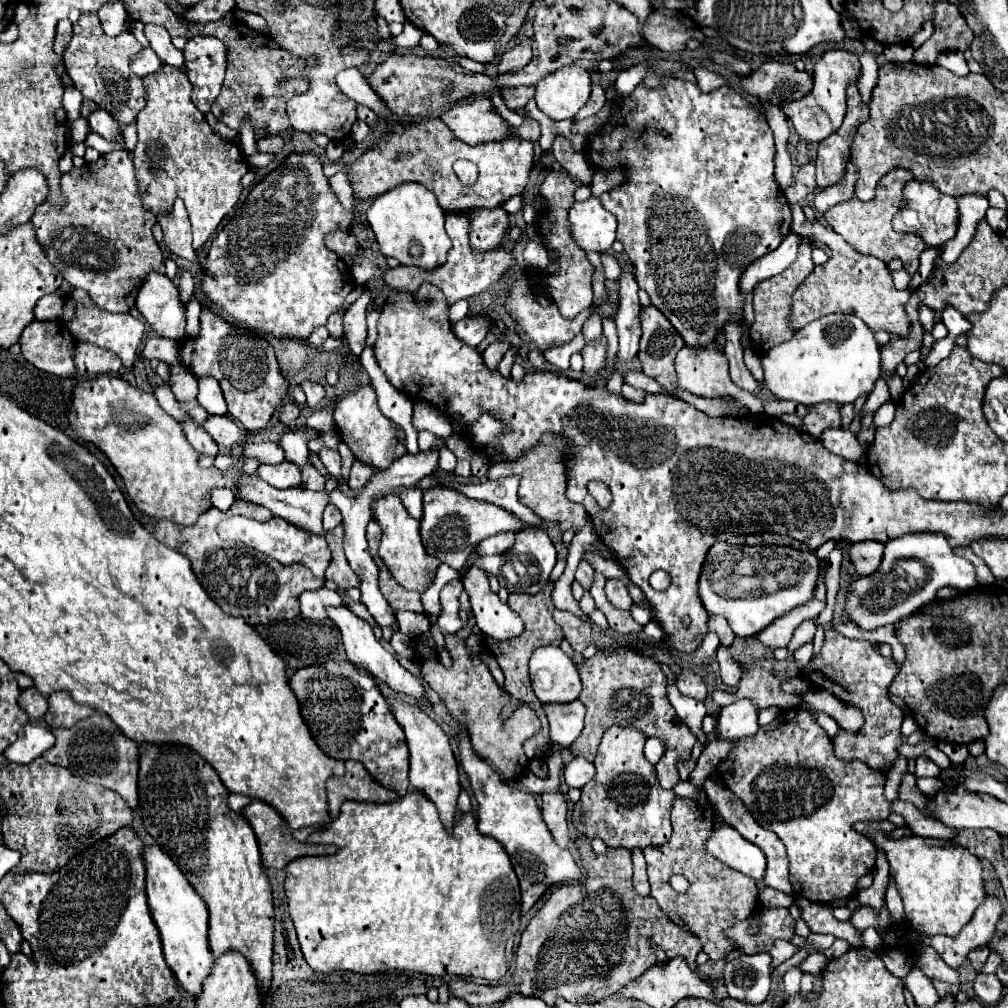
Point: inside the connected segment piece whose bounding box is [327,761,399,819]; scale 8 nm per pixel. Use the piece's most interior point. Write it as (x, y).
(357, 785)

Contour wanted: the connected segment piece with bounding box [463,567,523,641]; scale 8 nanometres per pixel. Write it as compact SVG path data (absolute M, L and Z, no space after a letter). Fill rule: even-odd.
M471 567L463 579L463 585L469 593L471 609L477 617L477 627L485 637L505 641L523 633L523 621L491 591L487 573L483 569Z

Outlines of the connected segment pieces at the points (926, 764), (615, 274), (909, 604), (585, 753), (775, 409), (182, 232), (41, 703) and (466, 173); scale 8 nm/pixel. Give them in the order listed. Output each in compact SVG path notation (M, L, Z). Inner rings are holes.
M919 757L915 761L917 769L915 769L915 777L937 777L941 773L939 767L935 767L935 763L931 763L931 759L927 757Z
M607 253L601 255L601 261L603 261L603 267L605 267L605 277L609 281L619 281L619 275L621 275L619 261L613 255L607 255Z
M939 533L903 535L891 539L885 545L883 561L875 573L867 577L859 577L851 583L845 601L845 615L861 631L873 631L883 625L893 625L899 619L917 611L919 607L931 603L941 587L957 587L961 591L967 591L975 585L977 581L975 581L973 565L965 557L957 557L943 535ZM867 599L871 599L873 609L877 611L869 607ZM878 607L891 611L881 611Z
M619 649L613 655L603 655L597 653L595 657L587 659L581 667L579 667L579 675L583 681L583 691L579 695L579 701L587 707L587 717L585 717L585 729L579 735L579 739L569 747L569 753L573 757L583 757L587 761L593 763L595 755L597 755L597 747L601 743L603 731L607 731L611 725L665 725L663 729L663 741L665 741L665 753L659 759L659 763L655 765L655 773L659 779L659 785L665 789L673 789L679 783L679 775L677 775L677 761L689 759L691 757L691 749L683 749L683 741L685 741L685 731L687 725L677 717L675 709L671 707L667 695L665 695L665 687L667 687L667 679L663 669L659 667L657 661L647 659L631 649Z
M767 401L763 404L764 413L769 417L781 417L785 413L791 413L791 415L797 415L797 417L805 417L809 407L805 405L797 405L797 403L785 403L785 401Z
M181 199L175 201L171 213L157 215L157 223L163 227L163 241L169 247L169 251L193 265L198 265L203 273L206 272L204 265L199 261L197 253L191 247L191 223L187 217L187 209Z
M27 687L19 695L19 707L29 715L31 721L41 721L47 713L47 697L43 697L35 687Z
M457 161L453 165L455 175L463 181L463 183L475 183L477 181L477 167L471 161Z

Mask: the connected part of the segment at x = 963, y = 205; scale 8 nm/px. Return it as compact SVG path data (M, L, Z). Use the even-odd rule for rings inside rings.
M971 193L971 195L957 197L957 207L959 207L957 235L943 247L943 255L941 255L941 259L947 265L957 261L961 251L971 243L977 223L985 217L985 211L989 209L989 201L987 201L987 195Z

